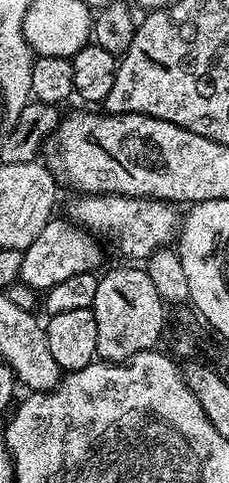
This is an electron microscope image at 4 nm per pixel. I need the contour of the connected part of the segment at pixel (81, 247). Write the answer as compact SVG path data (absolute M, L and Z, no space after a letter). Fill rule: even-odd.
M49 220L46 228L38 232L34 244L24 249L19 281L37 292L46 292L54 288L54 284L62 284L62 280L75 274L90 274L99 271L101 269L99 266L104 262L104 250L93 235L71 221L56 221Z

